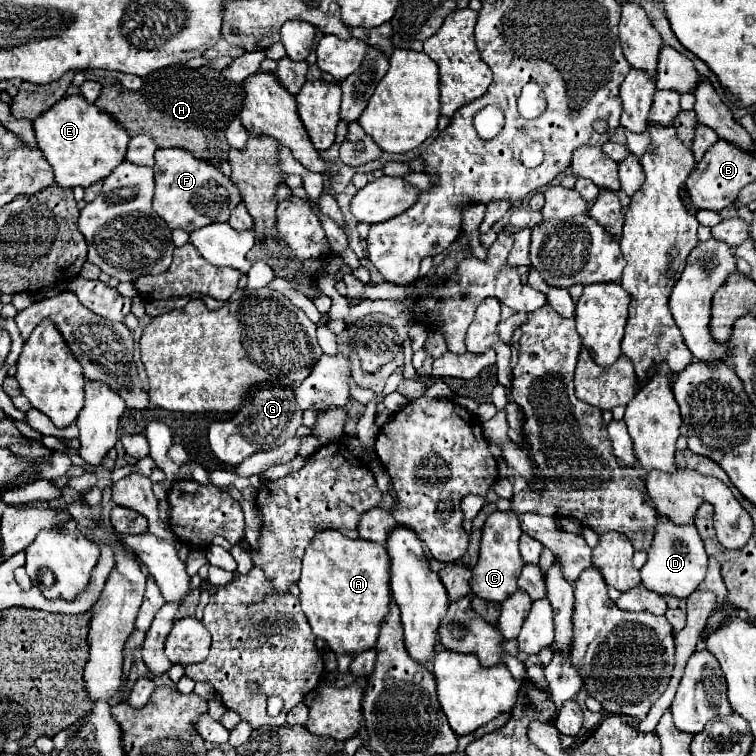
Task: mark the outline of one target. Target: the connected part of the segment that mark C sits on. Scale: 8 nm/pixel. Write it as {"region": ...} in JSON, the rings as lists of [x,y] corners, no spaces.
{"region":[[[493,512],[485,524],[483,524],[483,536],[481,536],[481,550],[479,550],[479,560],[473,566],[473,576],[471,576],[471,592],[483,600],[493,600],[493,602],[503,602],[509,598],[513,592],[517,592],[517,578],[523,568],[523,558],[519,554],[519,518],[515,512]]]}

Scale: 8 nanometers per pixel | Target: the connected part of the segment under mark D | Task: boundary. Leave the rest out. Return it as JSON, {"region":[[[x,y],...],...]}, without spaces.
{"region":[[[659,516],[655,526],[655,536],[649,548],[649,558],[641,568],[641,584],[647,584],[647,588],[655,590],[657,594],[687,598],[703,582],[705,570],[707,570],[707,554],[695,524],[689,522],[679,526],[673,520]]]}

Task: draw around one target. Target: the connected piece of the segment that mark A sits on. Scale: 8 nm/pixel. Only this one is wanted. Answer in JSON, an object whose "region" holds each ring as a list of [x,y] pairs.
{"region":[[[323,530],[313,536],[309,542],[305,556],[303,556],[303,568],[301,578],[297,582],[301,594],[301,608],[307,616],[307,622],[313,630],[313,634],[327,642],[327,646],[337,654],[351,654],[355,656],[359,650],[373,648],[379,636],[379,624],[389,612],[389,554],[383,546],[371,544],[363,538],[351,540],[335,530]]]}

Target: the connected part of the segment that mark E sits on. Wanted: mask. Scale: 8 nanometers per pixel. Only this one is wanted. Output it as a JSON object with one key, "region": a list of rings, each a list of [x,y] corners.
{"region":[[[83,94],[65,96],[59,100],[59,104],[33,120],[33,128],[39,150],[53,166],[55,182],[63,188],[87,188],[93,182],[103,180],[117,164],[123,162],[129,144],[129,134],[125,128],[107,116],[107,112],[101,112],[95,104],[89,104]]]}

